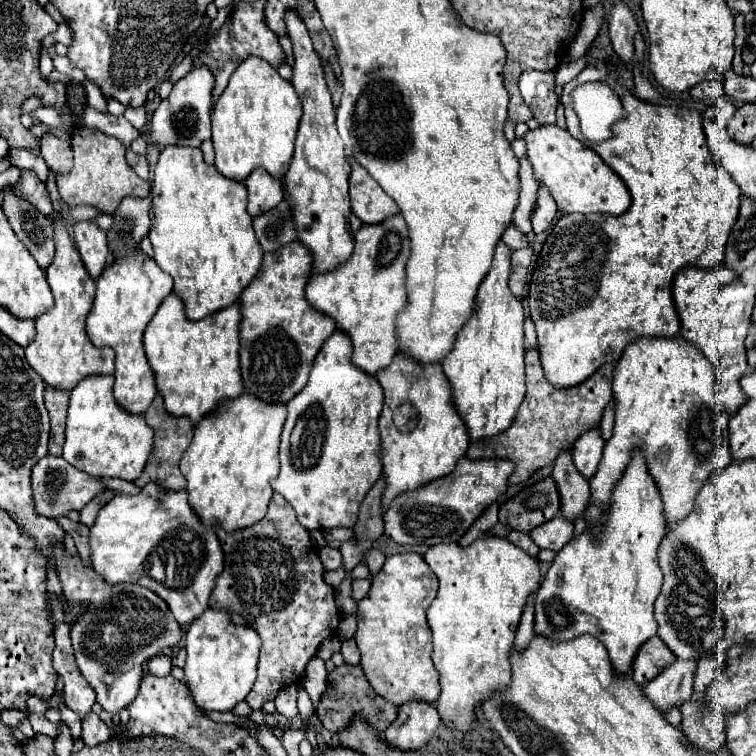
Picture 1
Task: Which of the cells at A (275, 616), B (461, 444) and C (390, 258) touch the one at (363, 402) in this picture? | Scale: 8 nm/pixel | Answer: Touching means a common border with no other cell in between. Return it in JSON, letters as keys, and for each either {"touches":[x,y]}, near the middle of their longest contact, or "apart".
{"A":{"touches":[293,509]},"B":{"touches":[377,424]},"C":{"touches":[352,353]}}

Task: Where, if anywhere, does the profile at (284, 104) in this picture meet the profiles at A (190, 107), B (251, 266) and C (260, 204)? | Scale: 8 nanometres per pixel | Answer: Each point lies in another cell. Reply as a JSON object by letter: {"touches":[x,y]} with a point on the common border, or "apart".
{"A":{"touches":[211,123]},"B":{"touches":[226,176]},"C":{"touches":[266,172]}}

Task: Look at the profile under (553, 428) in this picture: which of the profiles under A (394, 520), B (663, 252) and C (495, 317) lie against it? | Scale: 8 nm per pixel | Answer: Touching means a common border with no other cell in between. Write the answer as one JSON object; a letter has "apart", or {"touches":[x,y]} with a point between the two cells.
{"A":{"touches":[496,458]},"B":{"touches":[571,386]},"C":{"touches":[518,407]}}

